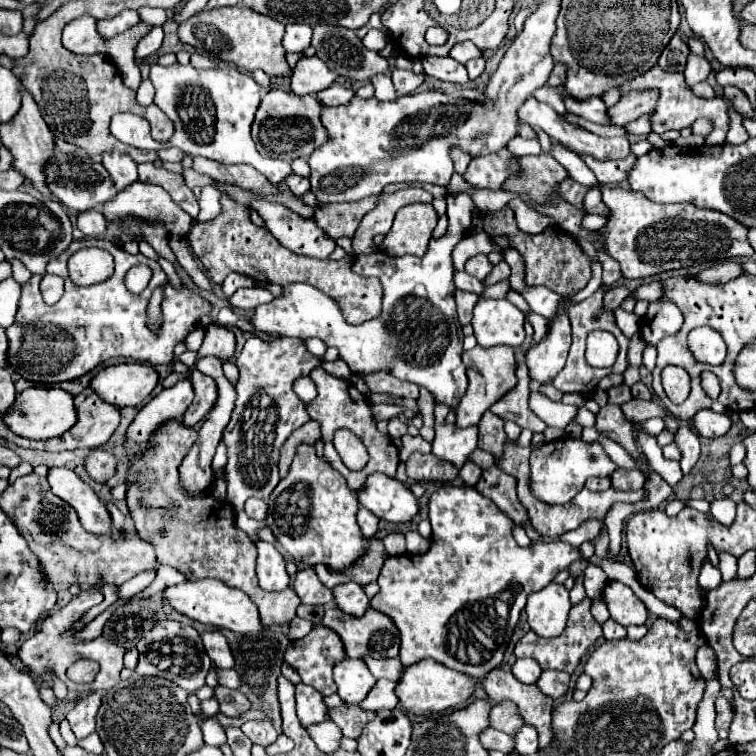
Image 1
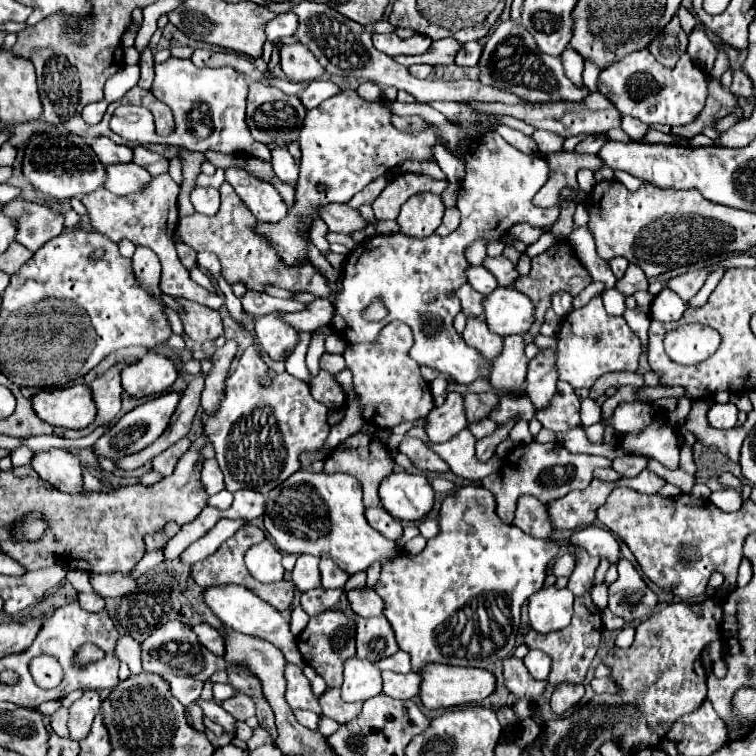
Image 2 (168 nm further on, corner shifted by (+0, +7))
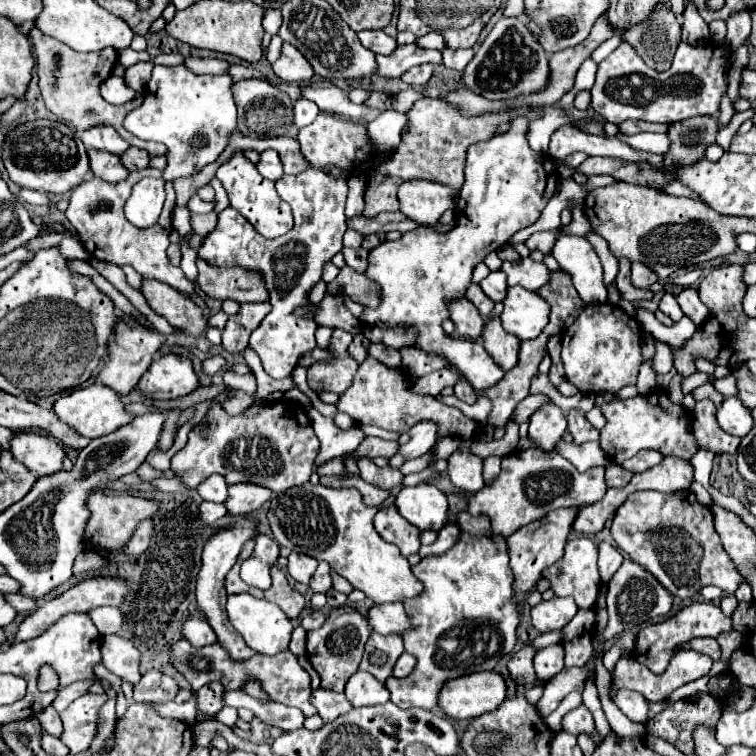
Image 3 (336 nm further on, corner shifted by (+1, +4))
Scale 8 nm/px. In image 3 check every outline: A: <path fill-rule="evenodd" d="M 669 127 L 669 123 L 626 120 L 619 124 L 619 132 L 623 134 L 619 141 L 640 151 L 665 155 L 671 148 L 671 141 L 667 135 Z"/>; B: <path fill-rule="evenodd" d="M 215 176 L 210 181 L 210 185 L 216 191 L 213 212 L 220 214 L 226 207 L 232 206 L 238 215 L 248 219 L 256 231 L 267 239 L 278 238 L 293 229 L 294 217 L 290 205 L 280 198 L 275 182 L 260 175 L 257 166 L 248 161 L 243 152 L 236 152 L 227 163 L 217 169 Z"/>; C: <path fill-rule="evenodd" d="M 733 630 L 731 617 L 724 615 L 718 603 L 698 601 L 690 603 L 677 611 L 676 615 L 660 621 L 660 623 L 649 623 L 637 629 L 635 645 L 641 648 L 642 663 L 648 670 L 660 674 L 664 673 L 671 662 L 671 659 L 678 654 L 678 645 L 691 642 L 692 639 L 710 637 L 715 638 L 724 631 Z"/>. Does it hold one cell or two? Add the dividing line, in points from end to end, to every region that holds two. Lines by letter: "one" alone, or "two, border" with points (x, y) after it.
A: two, border (666, 133), (642, 131), (632, 135), (623, 135)
B: two, border (216, 176), (225, 190), (230, 205)
C: one

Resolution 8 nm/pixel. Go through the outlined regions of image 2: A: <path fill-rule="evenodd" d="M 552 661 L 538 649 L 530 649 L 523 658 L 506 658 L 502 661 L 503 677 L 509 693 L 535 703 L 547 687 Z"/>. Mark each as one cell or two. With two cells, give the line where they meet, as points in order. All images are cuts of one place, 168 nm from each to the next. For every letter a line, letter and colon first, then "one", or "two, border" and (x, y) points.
A: two, border (522, 659), (526, 669), (535, 678), (546, 681)

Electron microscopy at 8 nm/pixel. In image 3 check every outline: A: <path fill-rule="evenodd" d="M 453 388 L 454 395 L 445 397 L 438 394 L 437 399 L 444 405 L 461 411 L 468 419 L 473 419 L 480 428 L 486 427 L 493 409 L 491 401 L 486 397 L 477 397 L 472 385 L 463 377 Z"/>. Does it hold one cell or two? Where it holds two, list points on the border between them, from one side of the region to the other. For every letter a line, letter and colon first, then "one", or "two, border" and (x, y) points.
A: two, border (453, 395), (470, 404), (477, 397)

